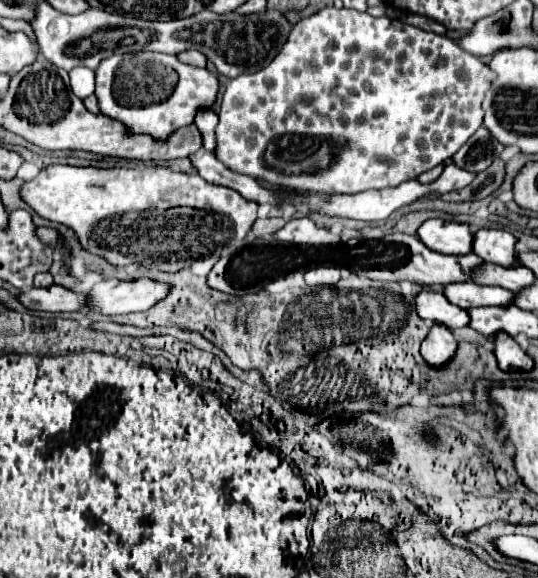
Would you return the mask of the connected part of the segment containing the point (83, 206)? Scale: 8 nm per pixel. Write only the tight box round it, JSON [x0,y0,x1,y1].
[20,164,256,252]

